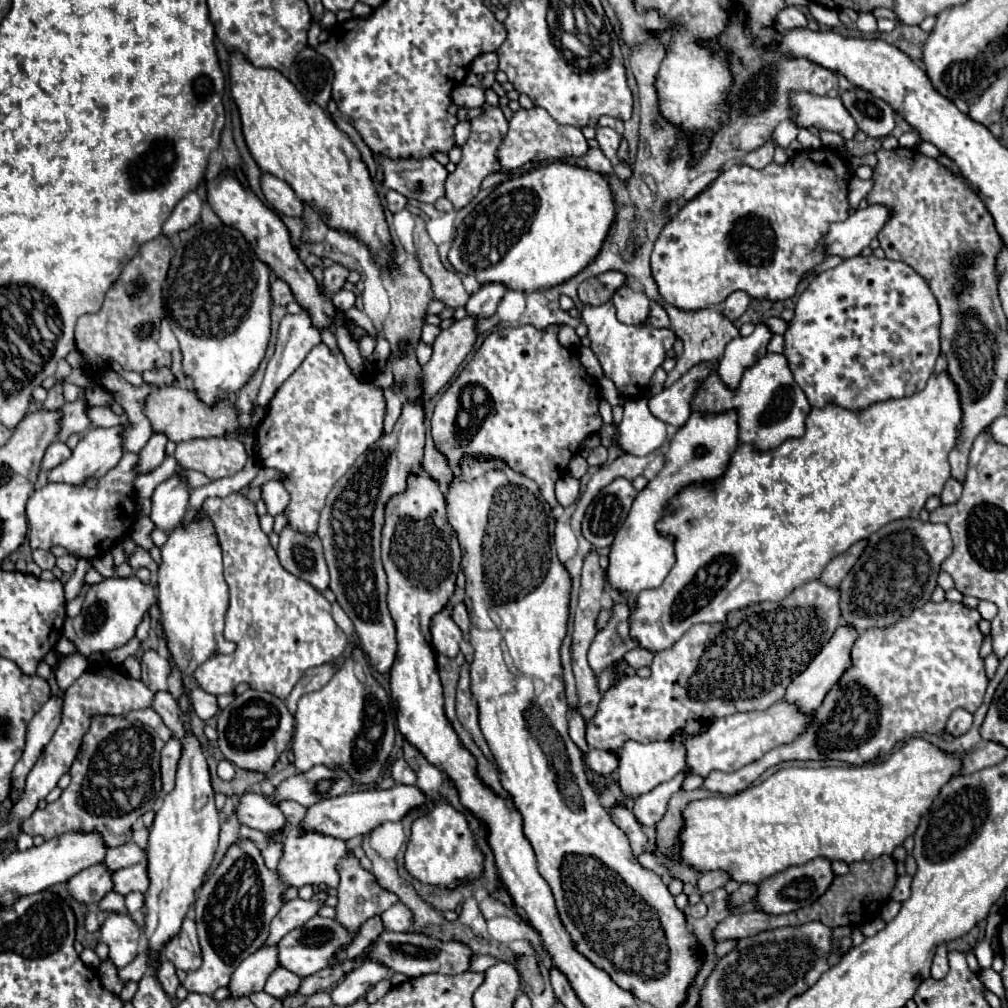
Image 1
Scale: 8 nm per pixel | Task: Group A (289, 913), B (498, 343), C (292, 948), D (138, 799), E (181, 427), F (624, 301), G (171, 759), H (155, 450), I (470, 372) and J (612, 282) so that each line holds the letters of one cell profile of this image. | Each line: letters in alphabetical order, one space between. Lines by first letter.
A
B I
C
D
E
F
G
H
J

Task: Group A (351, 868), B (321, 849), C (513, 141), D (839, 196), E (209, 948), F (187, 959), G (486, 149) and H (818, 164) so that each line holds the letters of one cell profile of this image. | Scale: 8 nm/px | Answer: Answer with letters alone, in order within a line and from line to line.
A
B
C
D H
E
F
G

